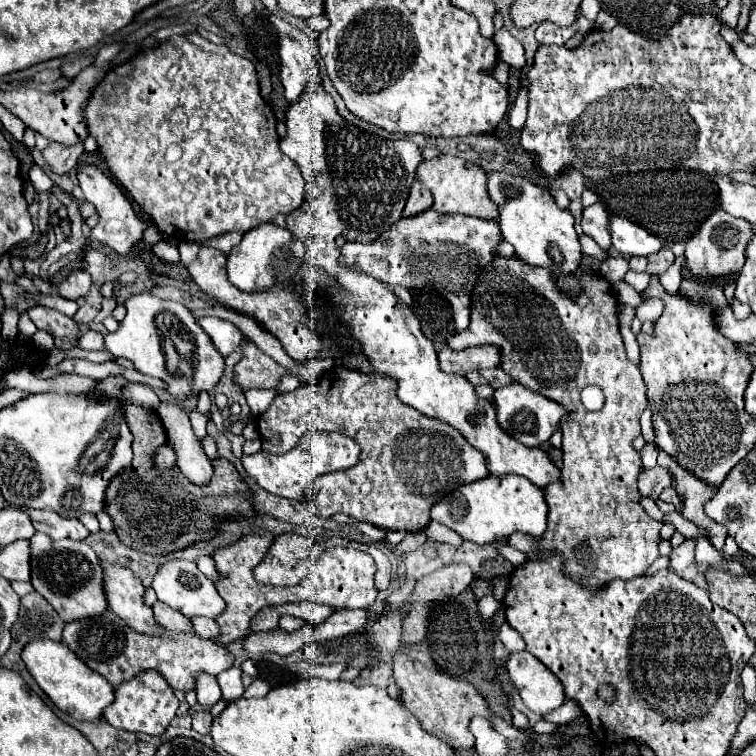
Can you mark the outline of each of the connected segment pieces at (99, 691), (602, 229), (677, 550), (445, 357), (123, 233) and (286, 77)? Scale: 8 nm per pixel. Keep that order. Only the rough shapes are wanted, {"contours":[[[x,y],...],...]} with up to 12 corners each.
{"contours":[[[35,639],[23,661],[73,719],[95,721],[115,689],[65,643]],[[601,203],[583,211],[583,233],[611,247],[609,213]],[[683,541],[669,553],[679,573],[695,563],[695,543]],[[491,345],[451,351],[437,349],[445,373],[467,375],[499,365]],[[81,167],[77,179],[95,205],[93,241],[121,255],[149,223],[109,175]],[[281,37],[281,83],[289,103],[309,81],[321,81],[307,47]]]}

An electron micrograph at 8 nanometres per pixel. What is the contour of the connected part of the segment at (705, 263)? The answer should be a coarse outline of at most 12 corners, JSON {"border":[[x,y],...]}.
{"border":[[717,209],[689,239],[699,281],[737,275],[753,227]]}

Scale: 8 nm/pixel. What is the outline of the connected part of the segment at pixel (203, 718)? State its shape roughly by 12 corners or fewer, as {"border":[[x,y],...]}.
{"border":[[195,711],[191,727],[209,735],[213,715],[209,711]]}

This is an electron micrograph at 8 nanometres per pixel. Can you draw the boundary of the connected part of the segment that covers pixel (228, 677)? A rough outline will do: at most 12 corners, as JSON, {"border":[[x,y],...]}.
{"border":[[239,667],[217,675],[225,701],[239,699],[245,691]]}

